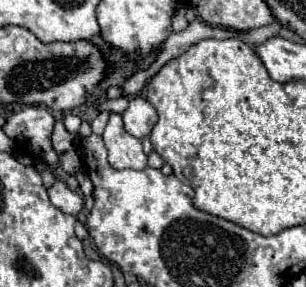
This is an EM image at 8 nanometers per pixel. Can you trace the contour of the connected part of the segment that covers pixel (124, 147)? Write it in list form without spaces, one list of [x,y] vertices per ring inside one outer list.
[[[111,113],[107,127],[103,131],[103,141],[109,151],[109,165],[113,169],[145,169],[147,155],[143,153],[141,141],[127,135],[123,129],[121,115]]]

